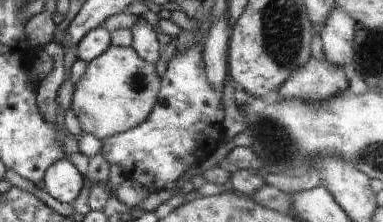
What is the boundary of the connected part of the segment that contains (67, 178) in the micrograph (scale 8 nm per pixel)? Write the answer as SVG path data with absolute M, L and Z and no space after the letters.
M67 156L51 163L44 174L44 190L59 202L72 202L79 196L84 176Z

